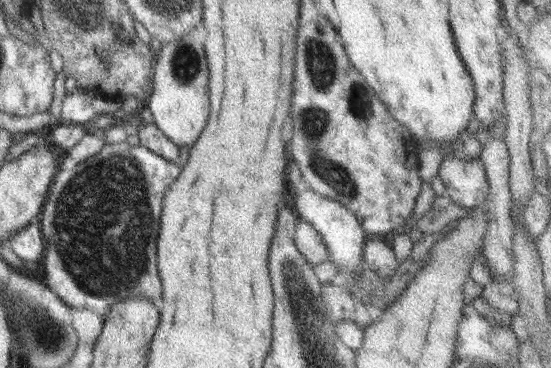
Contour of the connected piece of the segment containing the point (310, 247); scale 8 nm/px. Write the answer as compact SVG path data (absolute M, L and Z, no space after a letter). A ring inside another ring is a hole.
M304 219L296 223L294 244L312 265L319 265L330 259L327 246L319 232Z

